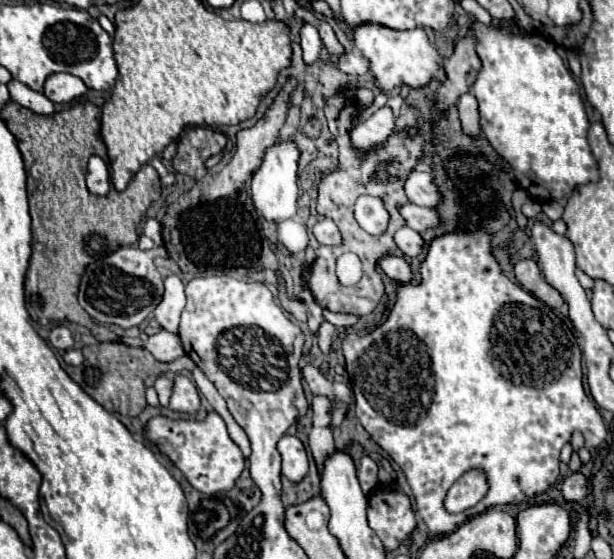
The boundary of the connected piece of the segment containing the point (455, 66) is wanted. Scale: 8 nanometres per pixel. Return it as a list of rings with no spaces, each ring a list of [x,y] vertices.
[[[465,36],[455,44],[455,52],[445,62],[447,80],[441,82],[441,88],[437,90],[437,108],[445,110],[457,104],[459,96],[473,86],[481,68],[475,44],[475,36]]]

